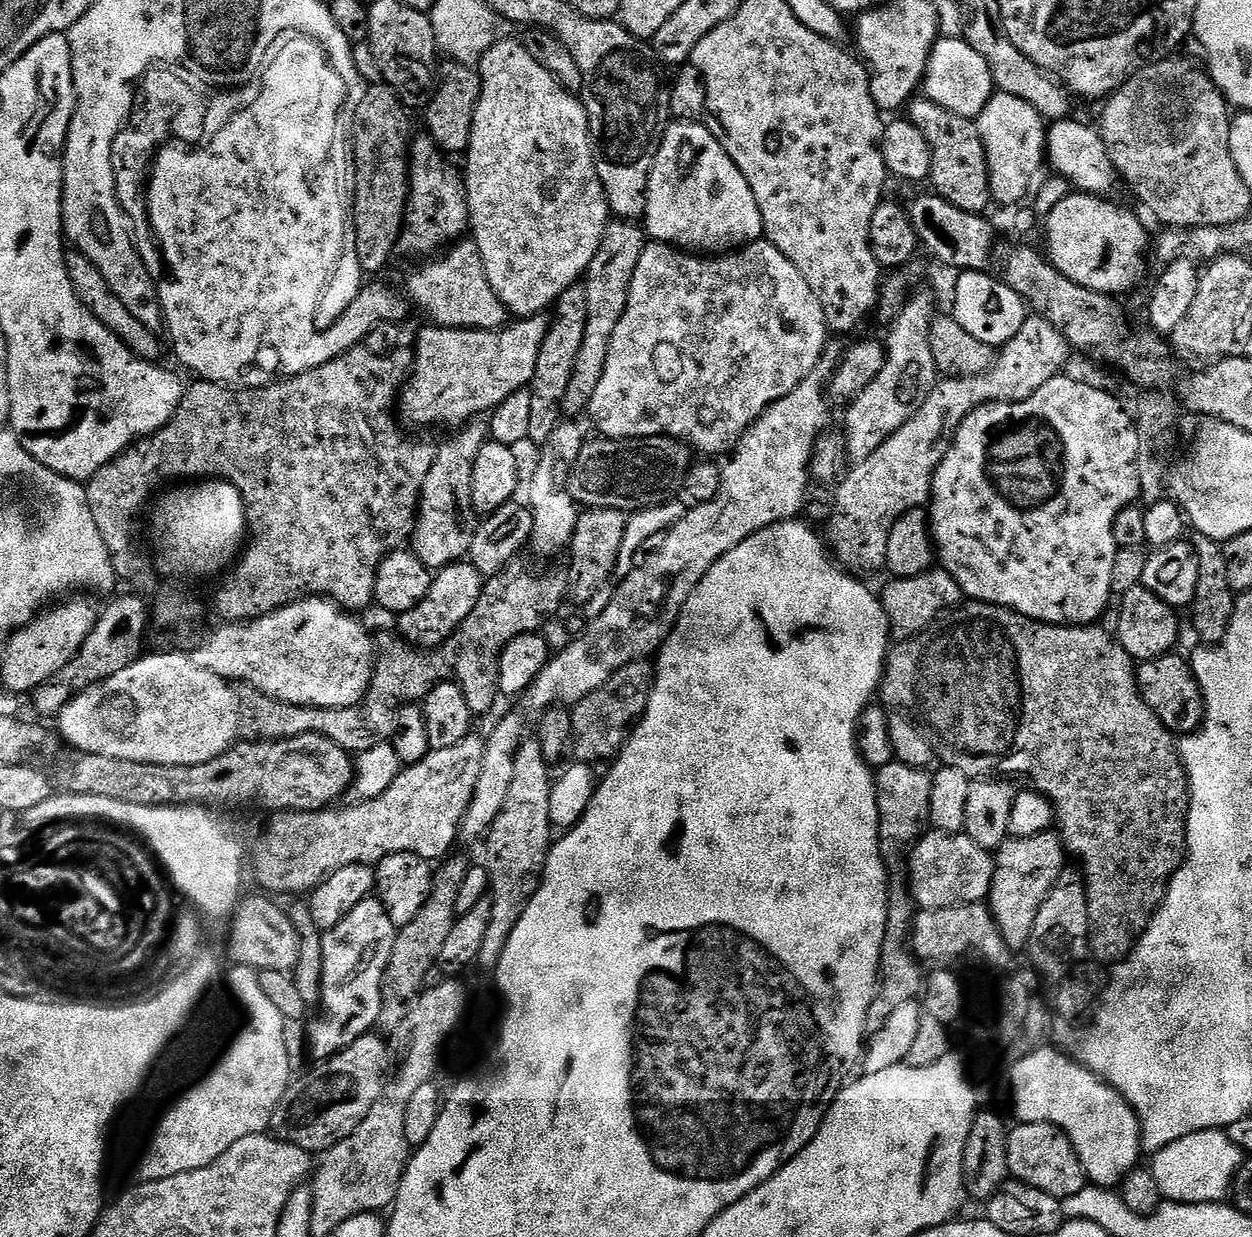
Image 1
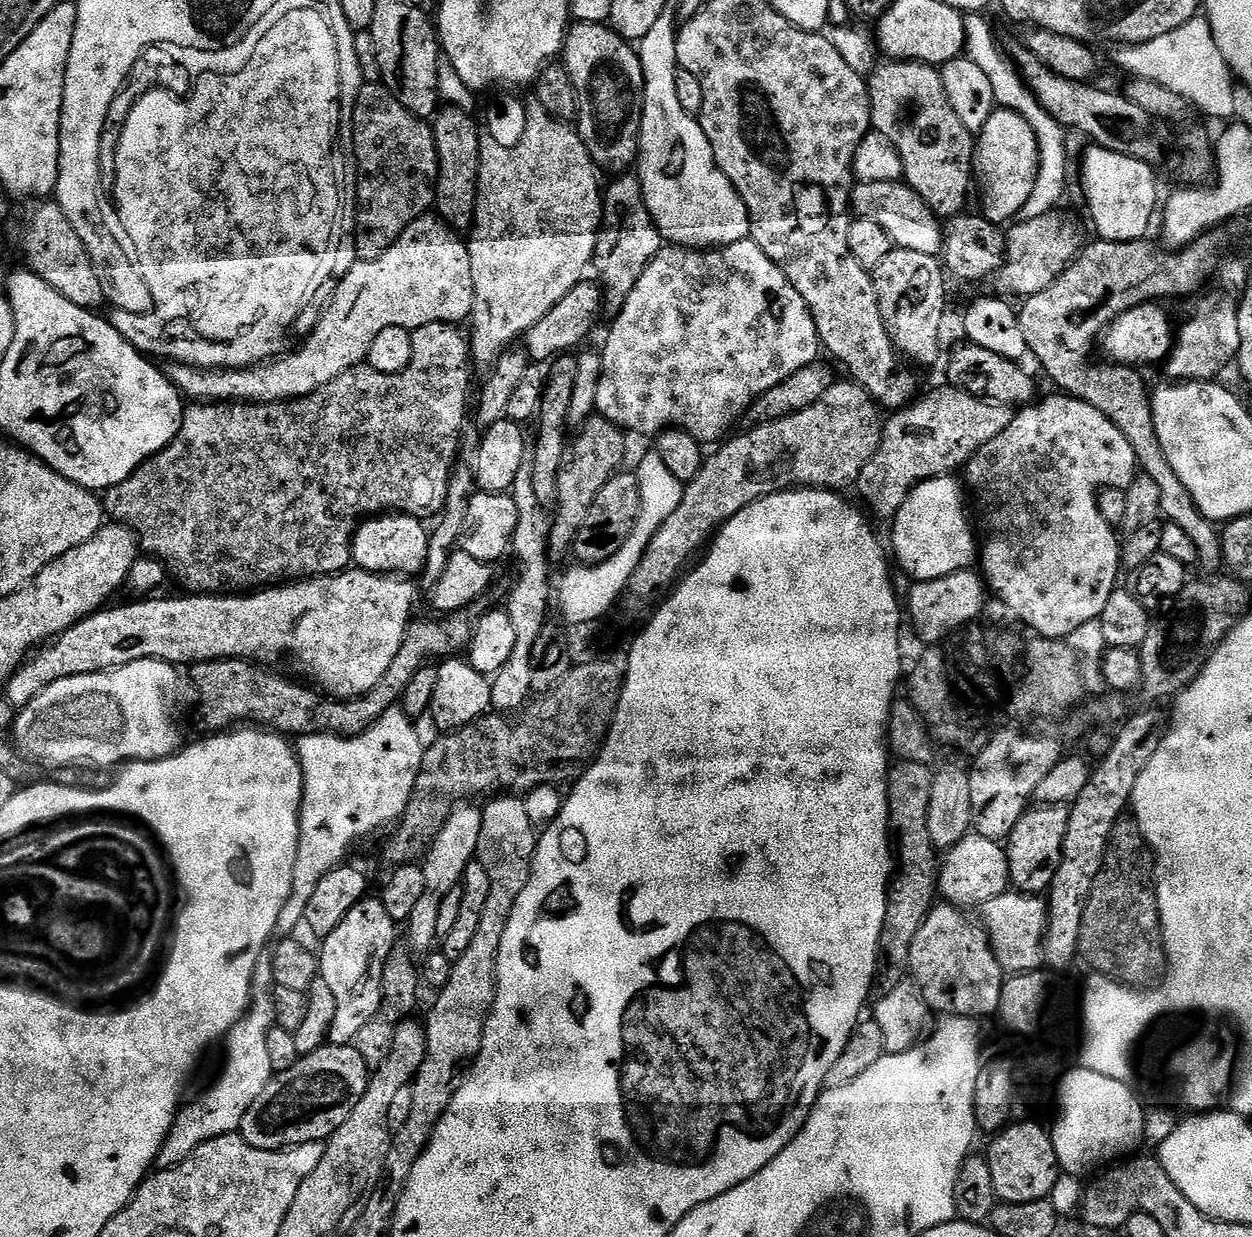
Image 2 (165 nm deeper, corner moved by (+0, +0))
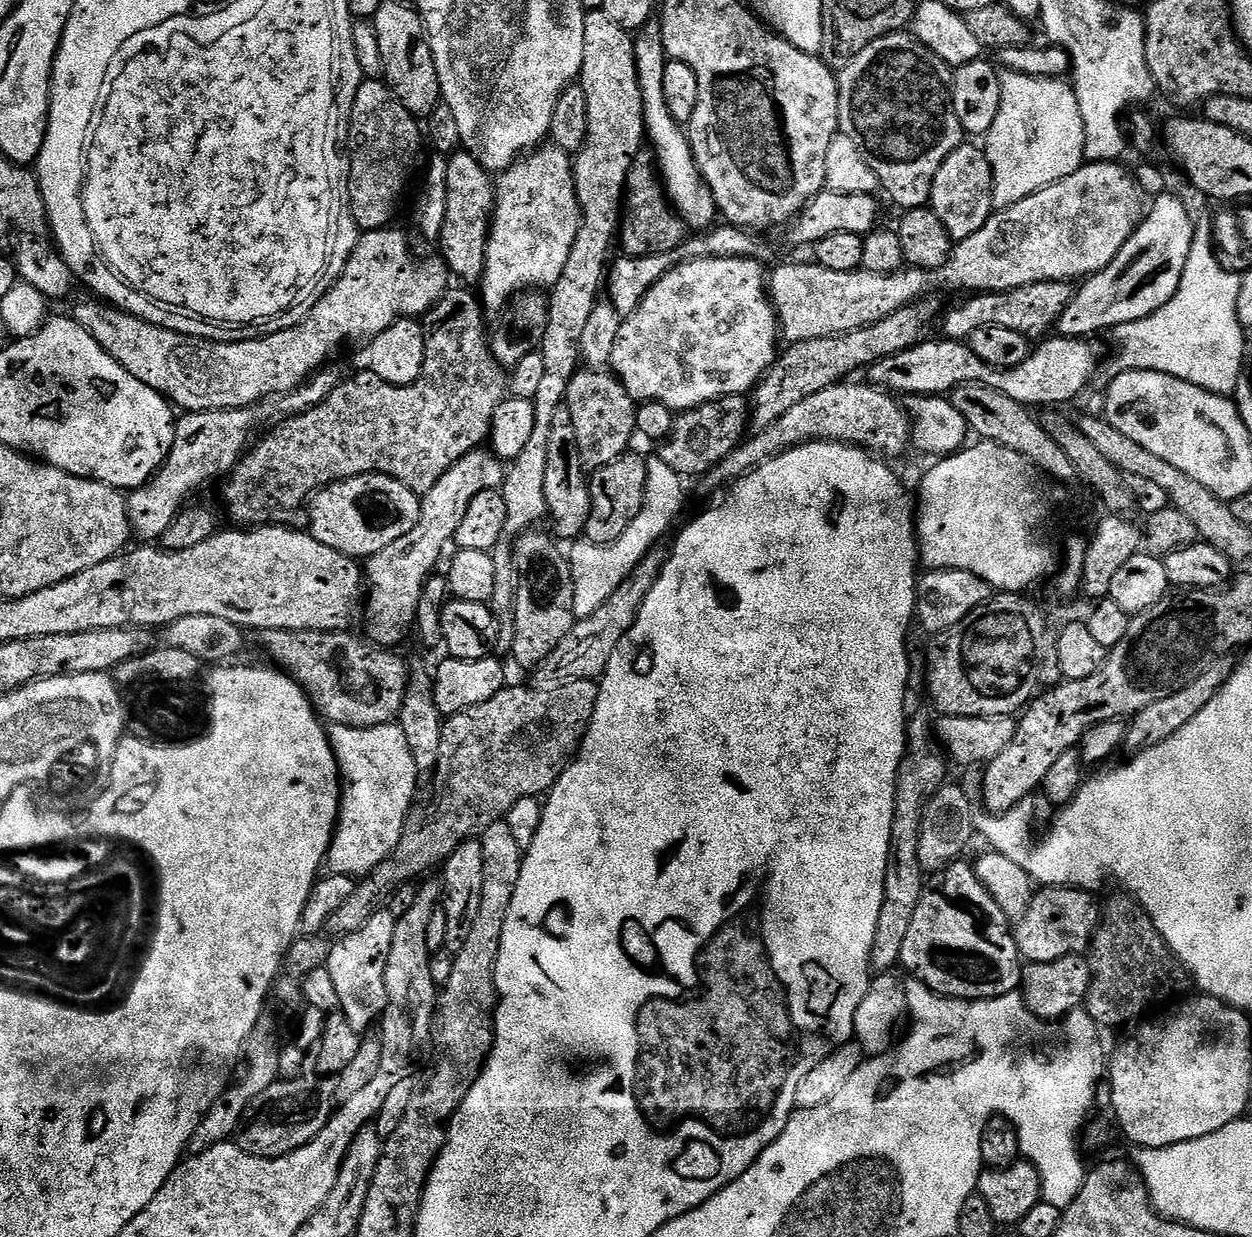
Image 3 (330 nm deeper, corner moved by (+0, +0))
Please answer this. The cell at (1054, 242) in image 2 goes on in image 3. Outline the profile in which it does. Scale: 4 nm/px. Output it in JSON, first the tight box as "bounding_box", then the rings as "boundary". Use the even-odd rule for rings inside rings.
{"bounding_box":[750,298,942,433],"boundary":[[[921,298],[914,304],[907,304],[902,310],[882,318],[869,328],[859,328],[853,332],[845,332],[843,336],[827,336],[826,338],[810,338],[806,342],[788,344],[777,355],[770,370],[756,385],[750,396],[750,428],[753,433],[766,430],[782,418],[798,402],[810,398],[810,394],[818,394],[818,390],[826,390],[830,386],[847,381],[856,371],[867,370],[880,360],[890,358],[894,354],[904,352],[915,344],[921,343],[929,335],[928,327],[937,323],[942,307],[936,300]]]}

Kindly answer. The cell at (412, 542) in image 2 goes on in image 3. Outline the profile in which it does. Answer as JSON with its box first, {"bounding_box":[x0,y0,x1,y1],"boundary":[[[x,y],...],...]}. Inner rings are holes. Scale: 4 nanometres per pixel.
{"bounding_box":[306,476,421,558],"boundary":[[[389,476],[350,478],[341,484],[332,484],[328,488],[323,488],[312,497],[306,508],[306,516],[308,512],[306,528],[314,539],[322,542],[322,546],[330,546],[330,550],[338,550],[353,558],[367,558],[378,554],[378,550],[386,550],[386,546],[398,542],[398,538],[406,538],[406,534],[414,530],[420,517],[420,502],[421,497],[417,493]]]}

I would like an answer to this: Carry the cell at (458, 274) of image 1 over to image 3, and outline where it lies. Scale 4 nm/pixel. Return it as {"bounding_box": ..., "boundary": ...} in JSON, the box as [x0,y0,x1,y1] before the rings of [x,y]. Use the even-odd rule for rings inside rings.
{"bounding_box":[74,226,450,412],"boundary":[[[389,226],[379,228],[376,232],[365,232],[357,239],[349,261],[331,285],[332,289],[319,297],[317,305],[300,325],[281,332],[269,331],[268,336],[261,340],[232,340],[227,344],[224,340],[204,340],[203,335],[178,334],[174,330],[154,326],[120,308],[114,308],[107,302],[78,305],[74,319],[88,331],[94,342],[98,342],[98,346],[102,346],[102,350],[106,350],[106,354],[110,354],[110,358],[114,358],[114,362],[134,374],[138,382],[160,393],[177,409],[184,412],[229,412],[235,408],[251,408],[269,398],[296,391],[311,376],[321,371],[343,344],[363,345],[382,334],[382,330],[390,327],[395,320],[423,317],[450,291],[448,280],[450,273],[443,259],[436,258],[419,264],[412,257],[412,248],[407,238],[396,226]]]}

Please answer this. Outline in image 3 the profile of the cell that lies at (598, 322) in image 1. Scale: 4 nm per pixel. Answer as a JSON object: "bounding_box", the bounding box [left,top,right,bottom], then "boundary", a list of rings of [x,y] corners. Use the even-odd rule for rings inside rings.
{"bounding_box":[618,150,686,256],"boundary":[[[641,150],[630,166],[630,174],[624,187],[622,223],[618,229],[618,244],[624,247],[624,256],[651,256],[654,252],[669,252],[686,239],[683,217],[672,206],[668,193],[664,191],[658,164],[653,153]],[[685,232],[685,233],[684,233]]]}

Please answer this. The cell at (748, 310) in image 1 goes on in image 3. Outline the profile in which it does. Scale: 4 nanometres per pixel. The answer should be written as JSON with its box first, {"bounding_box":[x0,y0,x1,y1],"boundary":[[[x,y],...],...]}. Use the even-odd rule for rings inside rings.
{"bounding_box":[611,258,781,413],"boundary":[[[702,258],[701,260],[688,260],[680,264],[674,270],[667,272],[655,286],[642,298],[638,310],[634,314],[623,317],[618,330],[618,342],[614,342],[614,354],[612,355],[611,371],[617,380],[626,386],[630,398],[637,402],[646,404],[661,404],[671,408],[673,413],[689,412],[697,408],[699,404],[721,400],[727,396],[742,396],[751,393],[760,380],[770,370],[776,361],[778,347],[776,348],[776,336],[781,335],[780,325],[776,319],[776,309],[772,307],[769,289],[766,287],[765,265],[758,260],[747,260],[746,258]]]}

